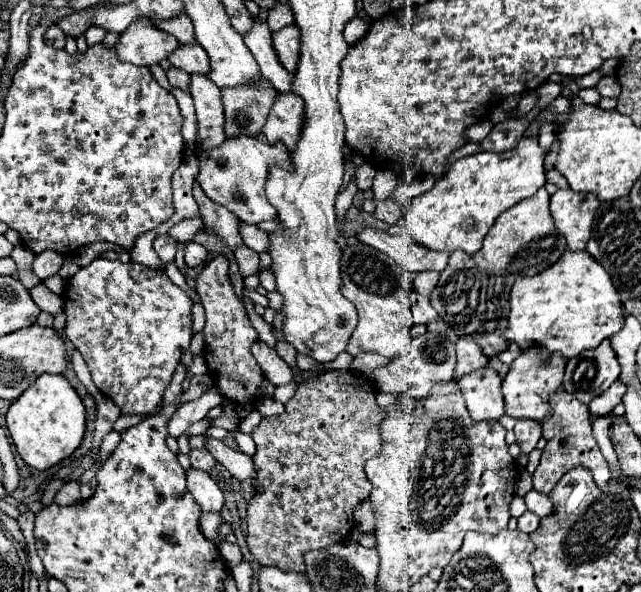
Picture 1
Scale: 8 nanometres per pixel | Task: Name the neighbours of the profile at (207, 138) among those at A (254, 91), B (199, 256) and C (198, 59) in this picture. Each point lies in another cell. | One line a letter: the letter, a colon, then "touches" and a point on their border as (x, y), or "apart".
A: touches (223, 113)
B: apart
C: touches (199, 74)

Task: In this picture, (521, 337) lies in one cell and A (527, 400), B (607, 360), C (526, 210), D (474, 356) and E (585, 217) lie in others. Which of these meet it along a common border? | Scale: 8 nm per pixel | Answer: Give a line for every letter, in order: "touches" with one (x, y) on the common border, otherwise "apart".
A: touches (545, 350)
B: touches (589, 349)
C: touches (511, 289)
D: apart
E: touches (576, 250)

